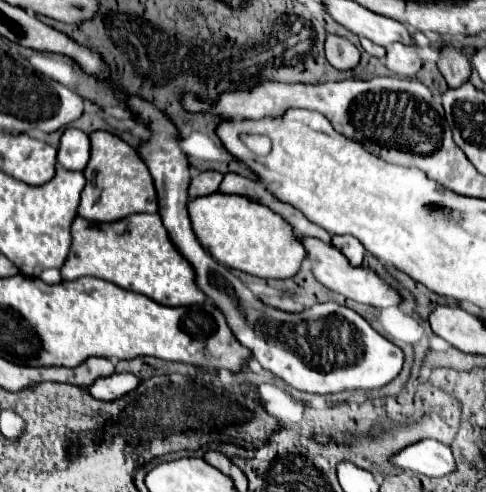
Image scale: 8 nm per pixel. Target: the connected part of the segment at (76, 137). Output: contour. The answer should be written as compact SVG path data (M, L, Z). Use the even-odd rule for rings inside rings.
M68 128L58 144L58 162L66 170L84 170L90 158L88 134L76 128Z

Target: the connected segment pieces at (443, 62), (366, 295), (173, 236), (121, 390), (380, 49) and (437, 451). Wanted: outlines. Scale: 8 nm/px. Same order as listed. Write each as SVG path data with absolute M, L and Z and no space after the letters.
M450 44L442 46L442 50L440 50L438 70L442 72L442 76L446 78L450 88L456 88L456 86L464 84L470 76L470 64L468 64L466 56Z
M300 236L300 242L306 250L306 258L312 262L312 274L314 278L324 284L326 288L350 298L350 300L356 300L360 304L370 304L370 306L378 306L378 308L386 308L386 306L396 306L400 302L400 296L394 288L390 288L388 284L384 284L370 268L352 268L348 264L348 260L342 256L342 252L338 252L334 246L330 244L324 244L322 240L312 240L308 236Z
M120 96L124 98L130 108L142 118L142 122L146 122L152 128L152 138L142 144L140 148L140 156L146 162L152 178L154 178L154 186L158 192L158 214L164 222L164 228L168 230L168 236L172 240L172 244L182 252L182 256L190 262L190 266L194 268L196 274L196 286L206 294L206 298L210 298L212 302L216 302L216 306L220 308L220 312L224 312L230 330L234 332L234 336L238 338L238 342L242 346L246 346L252 356L262 364L262 368L270 370L272 374L280 376L282 380L286 380L290 386L304 390L304 392L316 392L316 394L330 394L330 392L344 392L344 390L372 390L372 388L380 388L384 384L388 384L392 378L398 376L398 372L402 370L402 362L404 362L404 354L398 346L394 346L392 342L388 342L384 336L380 336L360 314L356 314L354 310L340 306L336 302L324 302L324 304L316 304L314 308L302 310L302 312L284 312L284 310L276 310L268 304L264 304L256 294L252 294L234 274L230 274L230 270L222 264L218 264L210 254L206 254L202 250L202 246L198 244L192 228L190 228L190 218L188 218L188 184L190 184L190 172L188 172L188 160L186 154L180 150L178 146L178 132L174 136L172 128L168 128L164 124L170 122L162 112L158 112L156 108L152 108L152 104L140 100L140 98L128 98L128 96Z
M112 374L112 376L96 380L86 390L96 400L108 400L110 402L110 400L116 400L116 398L124 396L126 392L132 392L138 384L140 384L140 378L136 378L134 374Z
M360 38L360 44L362 44L362 48L364 48L364 50L366 50L370 56L384 58L384 52L386 52L386 48L384 48L384 46L378 46L378 44L370 42L368 38Z
M418 440L404 446L396 456L390 456L390 462L396 468L414 470L424 476L446 476L454 472L454 456L450 448L436 440Z

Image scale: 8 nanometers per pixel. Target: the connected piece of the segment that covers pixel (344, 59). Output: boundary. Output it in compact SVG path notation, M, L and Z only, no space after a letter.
M330 34L326 38L326 58L338 70L352 70L360 62L360 52L346 38Z

